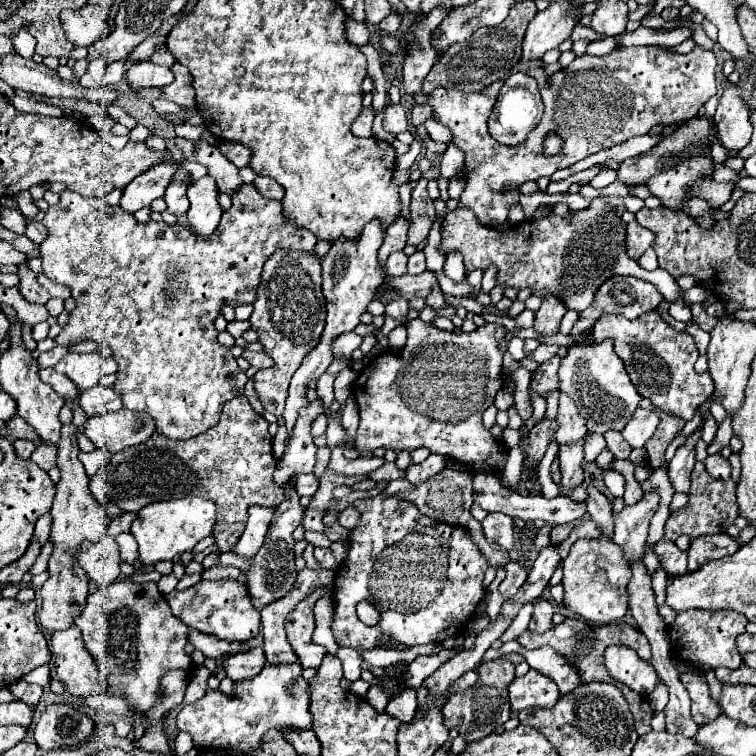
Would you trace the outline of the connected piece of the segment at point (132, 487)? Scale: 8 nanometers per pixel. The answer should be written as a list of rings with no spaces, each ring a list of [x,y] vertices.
[[[237,396],[225,402],[221,420],[195,438],[171,440],[155,432],[145,444],[113,454],[107,466],[91,478],[91,494],[101,504],[117,504],[125,512],[185,496],[213,500],[219,514],[213,538],[221,552],[229,552],[245,528],[249,506],[275,506],[283,496],[273,480],[277,460],[267,426],[267,420],[251,408],[249,400]]]

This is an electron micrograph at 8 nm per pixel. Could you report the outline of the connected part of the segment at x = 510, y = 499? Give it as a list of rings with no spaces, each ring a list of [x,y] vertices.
[[[477,472],[473,475],[473,502],[479,504],[483,510],[487,512],[503,512],[507,516],[515,516],[521,520],[545,520],[549,524],[565,524],[581,518],[586,513],[586,504],[567,498],[567,496],[557,496],[557,498],[545,498],[545,496],[521,496],[515,490],[507,488],[501,484],[501,480],[497,476],[493,476],[491,472]]]

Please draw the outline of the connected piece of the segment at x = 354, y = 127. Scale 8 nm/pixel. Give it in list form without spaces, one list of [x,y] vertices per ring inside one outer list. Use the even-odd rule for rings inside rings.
[[[365,108],[365,110],[359,114],[359,118],[351,124],[351,132],[353,132],[355,136],[369,138],[369,136],[371,136],[371,124],[373,124],[373,118],[375,118],[373,110],[371,110],[371,108]]]

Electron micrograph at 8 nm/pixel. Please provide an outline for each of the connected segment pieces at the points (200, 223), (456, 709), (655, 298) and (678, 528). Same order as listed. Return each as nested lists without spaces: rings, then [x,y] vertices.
[[[211,176],[193,180],[187,188],[187,198],[191,202],[191,208],[187,210],[185,218],[189,226],[203,238],[211,236],[221,220],[221,206],[217,202],[217,196],[219,192]]]
[[[499,658],[499,660],[483,664],[477,672],[479,672],[481,680],[465,692],[451,694],[449,700],[445,702],[445,708],[443,708],[445,726],[447,728],[457,728],[459,732],[465,732],[467,742],[473,742],[477,738],[483,738],[483,736],[491,734],[495,730],[495,726],[505,724],[509,720],[509,712],[511,712],[509,710],[509,698],[507,698],[507,686],[515,678],[513,662],[509,662],[505,658]]]
[[[613,276],[597,290],[593,306],[589,306],[581,320],[589,330],[601,314],[621,314],[625,318],[637,318],[649,310],[655,310],[663,302],[663,296],[651,282],[643,282],[629,276]]]
[[[697,460],[693,474],[691,474],[691,490],[689,490],[689,502],[685,508],[679,508],[675,512],[671,512],[667,524],[665,524],[665,538],[669,540],[677,540],[679,536],[689,536],[689,538],[697,538],[701,534],[719,534],[725,532],[733,520],[737,518],[737,500],[735,500],[735,484],[733,480],[713,480],[707,472],[705,472],[705,464],[703,460]]]

